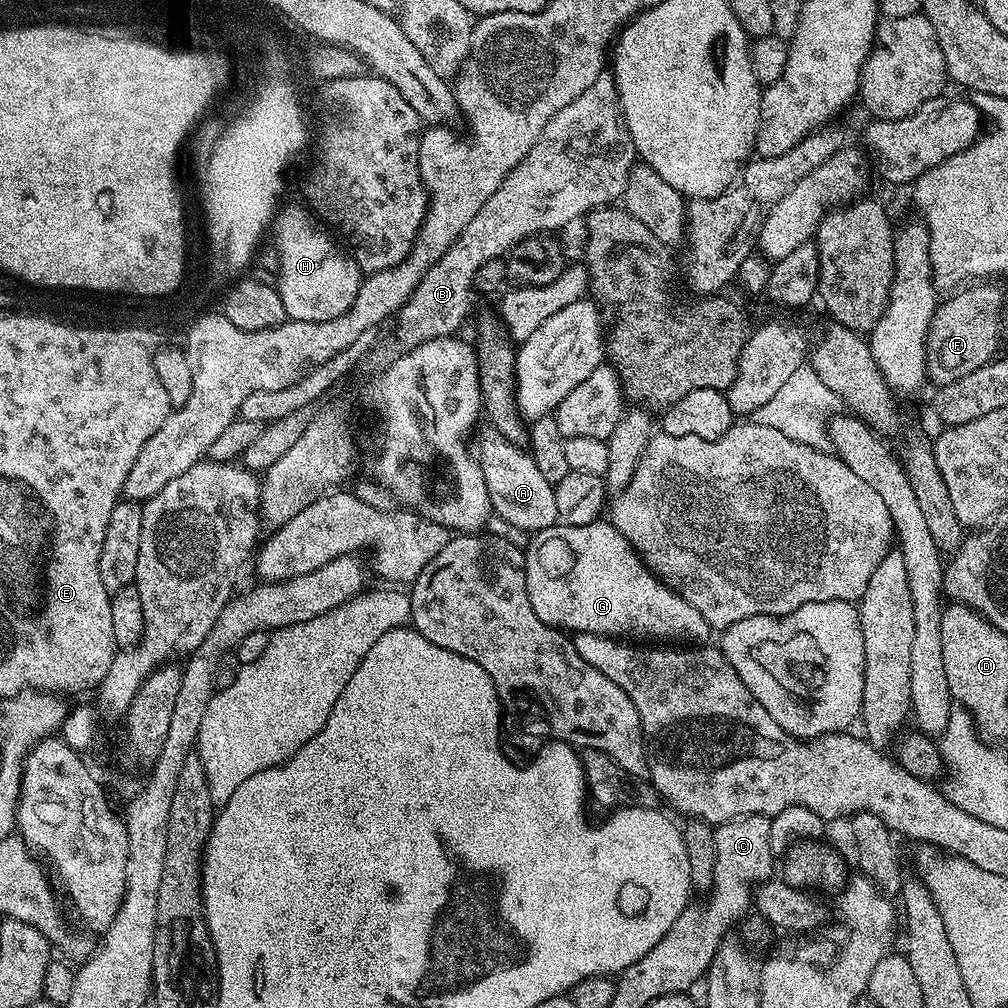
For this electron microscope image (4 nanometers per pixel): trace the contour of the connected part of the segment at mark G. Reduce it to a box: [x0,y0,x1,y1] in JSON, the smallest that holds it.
[523,522,713,646]

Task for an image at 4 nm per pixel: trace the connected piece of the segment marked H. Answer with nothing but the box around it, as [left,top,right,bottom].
[274,207,360,322]

